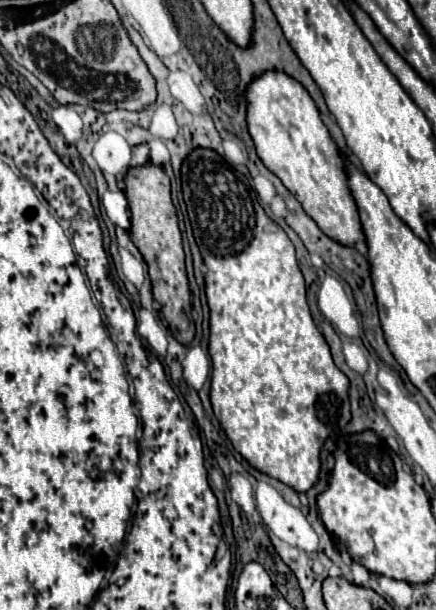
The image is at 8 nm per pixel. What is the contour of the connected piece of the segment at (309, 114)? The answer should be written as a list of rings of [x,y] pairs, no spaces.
[[[266,71],[266,75],[258,75],[258,79],[252,79],[250,87],[246,87],[246,125],[262,163],[286,185],[286,189],[302,203],[304,211],[318,223],[318,227],[328,237],[344,245],[364,241],[358,209],[348,189],[348,177],[344,173],[340,149],[326,125],[322,123],[312,97],[296,79],[282,71]]]

